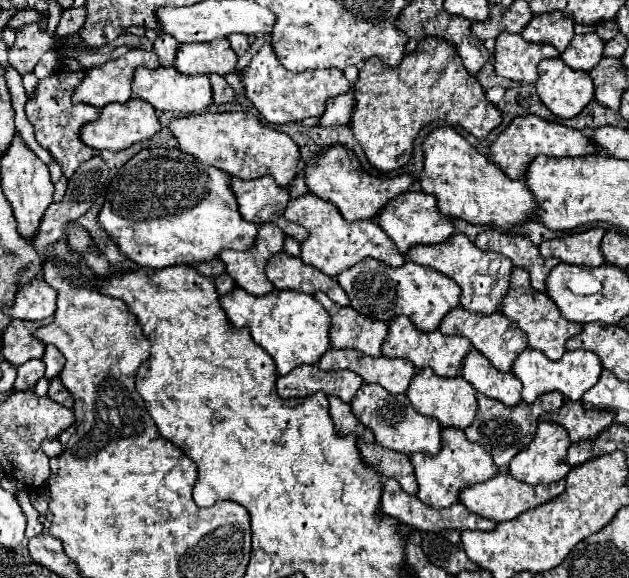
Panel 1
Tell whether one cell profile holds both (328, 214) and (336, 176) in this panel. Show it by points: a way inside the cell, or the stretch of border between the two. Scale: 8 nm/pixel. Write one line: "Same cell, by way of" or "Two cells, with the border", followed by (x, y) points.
Two cells, with the border (310, 193), (327, 202), (332, 202), (337, 206), (342, 217), (347, 222), (353, 223), (361, 220), (376, 221)

